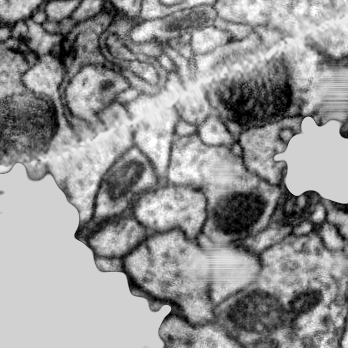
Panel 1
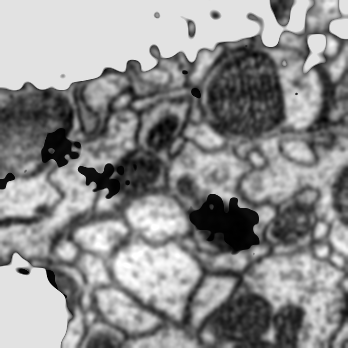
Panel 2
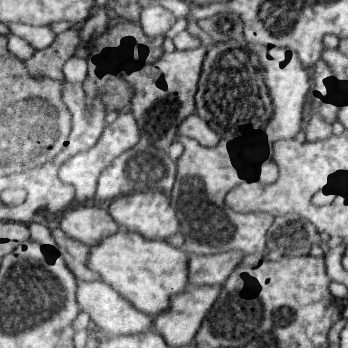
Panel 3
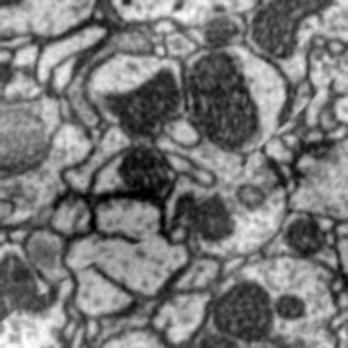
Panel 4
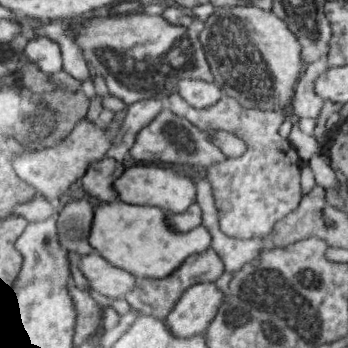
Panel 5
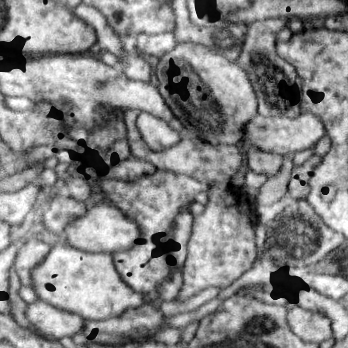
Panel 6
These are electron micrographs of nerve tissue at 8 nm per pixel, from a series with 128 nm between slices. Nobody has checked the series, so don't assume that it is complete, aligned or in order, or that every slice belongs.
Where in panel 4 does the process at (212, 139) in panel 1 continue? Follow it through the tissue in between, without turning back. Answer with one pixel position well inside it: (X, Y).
(181, 130)

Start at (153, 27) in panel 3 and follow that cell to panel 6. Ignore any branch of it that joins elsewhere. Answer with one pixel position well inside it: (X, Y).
(158, 45)

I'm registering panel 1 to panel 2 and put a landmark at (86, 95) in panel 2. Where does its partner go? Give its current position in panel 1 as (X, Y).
(70, 95)

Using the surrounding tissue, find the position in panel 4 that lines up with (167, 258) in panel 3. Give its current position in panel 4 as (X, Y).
(176, 251)

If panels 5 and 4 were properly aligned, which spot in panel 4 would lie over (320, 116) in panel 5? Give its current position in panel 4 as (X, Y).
(309, 143)

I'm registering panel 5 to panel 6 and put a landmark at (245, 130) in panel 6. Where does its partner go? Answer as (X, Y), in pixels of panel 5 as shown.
(284, 85)

